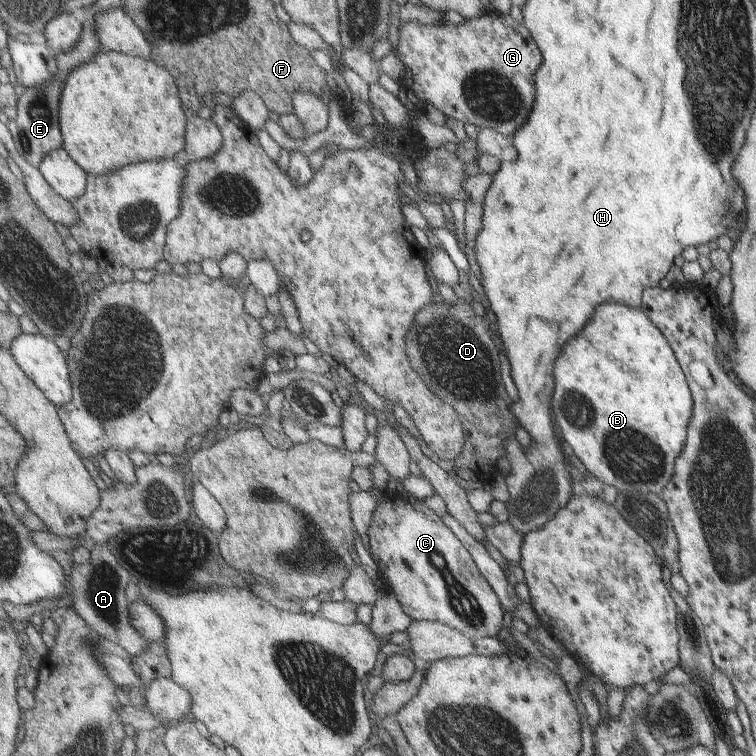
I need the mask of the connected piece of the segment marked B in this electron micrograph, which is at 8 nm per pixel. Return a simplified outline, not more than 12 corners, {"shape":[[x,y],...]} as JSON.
{"shape":[[605,304],[553,368],[561,438],[659,496],[691,394],[645,312]]}

